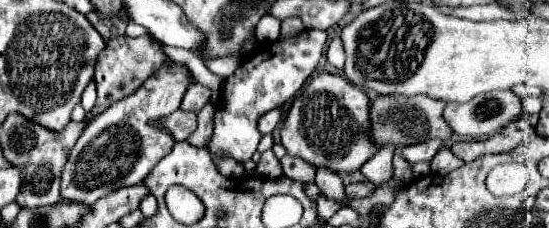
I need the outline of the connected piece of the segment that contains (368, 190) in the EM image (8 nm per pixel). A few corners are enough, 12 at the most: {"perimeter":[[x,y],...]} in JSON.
{"perimeter":[[351,183],[345,187],[351,199],[367,197],[375,191],[373,183]]}

